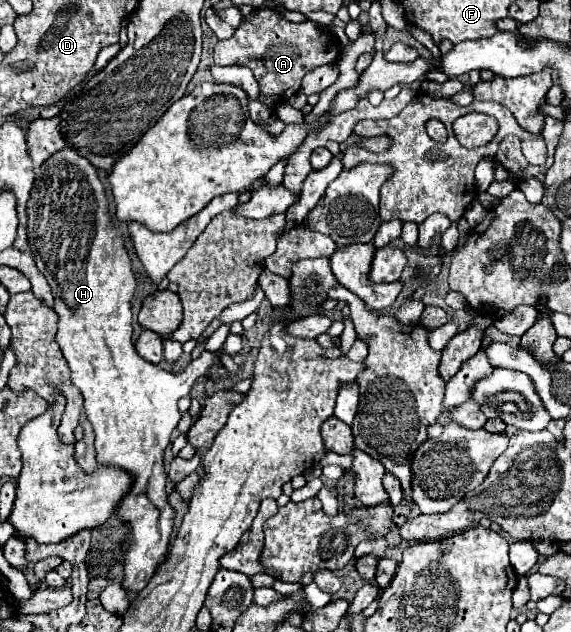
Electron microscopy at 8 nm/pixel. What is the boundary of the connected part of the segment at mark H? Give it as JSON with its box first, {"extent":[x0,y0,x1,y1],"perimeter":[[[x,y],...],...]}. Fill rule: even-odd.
{"extent":[28,148,242,594],"perimeter":[[[70,148],[54,154],[52,160],[46,160],[46,166],[36,170],[34,192],[30,194],[28,200],[28,240],[32,248],[32,258],[54,292],[56,300],[54,310],[60,318],[56,342],[60,344],[64,358],[70,362],[72,384],[84,396],[84,410],[96,434],[96,460],[100,466],[116,466],[132,476],[132,488],[116,506],[116,514],[120,520],[124,520],[126,526],[122,588],[128,594],[136,594],[146,586],[146,582],[154,576],[154,572],[164,564],[168,556],[176,510],[170,506],[166,494],[164,452],[170,444],[172,430],[182,418],[176,402],[178,398],[186,396],[192,390],[196,378],[204,376],[208,368],[216,360],[220,360],[222,354],[234,356],[242,350],[242,334],[228,332],[228,338],[224,340],[220,350],[216,352],[204,350],[200,358],[192,360],[180,374],[172,374],[138,356],[132,344],[132,314],[130,314],[130,298],[136,288],[132,264],[126,254],[120,232],[110,222],[104,186],[98,180],[96,168]],[[138,572],[144,572],[146,580],[138,582]]]}

